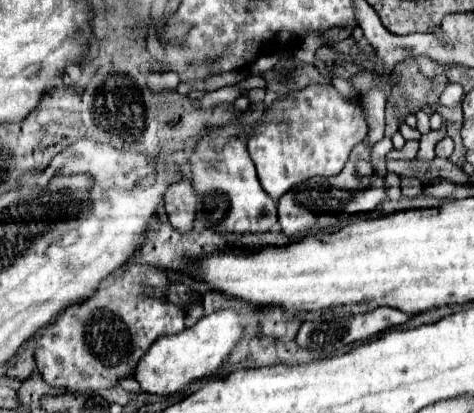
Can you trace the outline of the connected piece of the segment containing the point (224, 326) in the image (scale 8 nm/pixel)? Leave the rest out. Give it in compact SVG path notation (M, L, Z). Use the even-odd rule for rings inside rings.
M233 308L217 310L211 316L201 318L193 328L187 328L171 336L161 336L157 342L153 342L153 346L141 356L141 362L137 364L133 378L147 394L175 394L185 384L213 374L235 348L235 344L241 340L241 334L243 328L239 324L239 314Z

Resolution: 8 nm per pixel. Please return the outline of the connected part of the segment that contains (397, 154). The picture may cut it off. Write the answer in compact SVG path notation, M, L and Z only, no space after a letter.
M408 140L408 141L406 141L406 143L402 149L391 150L387 154L386 160L392 160L392 159L394 159L394 160L397 160L397 159L413 160L416 158L418 150L419 150L419 141Z

